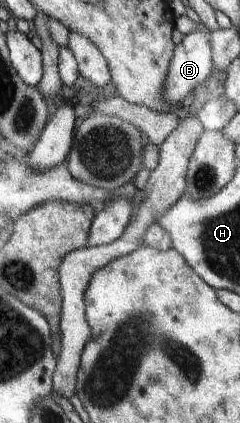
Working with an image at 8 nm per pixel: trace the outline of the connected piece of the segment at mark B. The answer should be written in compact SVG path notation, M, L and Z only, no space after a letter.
M199 23L192 33L185 34L180 43L172 49L172 56L166 73L166 100L172 108L179 104L183 97L199 93L208 88L211 81L210 47L207 41L207 32Z

